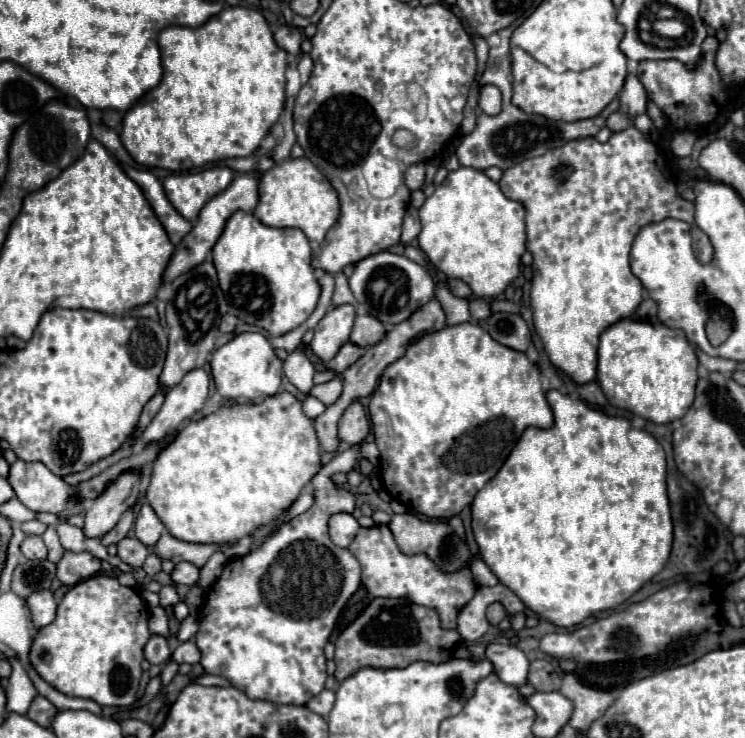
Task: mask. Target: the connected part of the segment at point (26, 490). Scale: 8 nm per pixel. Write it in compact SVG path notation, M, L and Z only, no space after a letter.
M25 460L13 462L9 470L9 484L15 490L15 496L33 512L51 512L57 514L61 520L69 520L71 516L85 512L85 500L75 496L75 488L69 486L61 476L53 474L41 462L25 462Z

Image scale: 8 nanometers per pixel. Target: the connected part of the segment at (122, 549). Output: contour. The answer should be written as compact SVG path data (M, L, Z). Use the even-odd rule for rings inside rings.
M123 538L119 544L117 544L117 556L131 564L133 568L139 568L143 566L145 558L147 558L147 546L143 546L137 538Z

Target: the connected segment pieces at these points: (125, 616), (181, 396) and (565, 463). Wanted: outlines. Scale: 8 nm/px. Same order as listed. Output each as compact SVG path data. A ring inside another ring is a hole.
M97 574L75 584L61 600L51 624L37 630L29 662L37 674L67 696L89 698L101 706L131 706L141 680L143 646L149 640L149 610L133 588Z
M195 368L183 376L183 380L171 388L165 396L161 410L155 414L147 430L143 432L143 442L155 442L163 438L169 430L181 428L189 418L197 416L209 396L209 374L203 368Z
M559 390L547 392L547 402L551 404L551 410L555 414L555 424L547 430L541 428L527 428L497 476L477 492L473 504L471 504L471 522L473 522L473 534L479 546L479 554L483 562L491 568L491 572L499 578L503 586L507 586L511 592L515 592L521 602L539 614L541 618L557 624L557 626L577 626L585 618L589 618L595 612L613 608L627 598L631 598L645 582L649 582L655 574L659 574L669 558L671 542L673 542L673 522L669 512L669 500L667 500L667 484L665 484L665 452L661 444L645 430L637 430L631 426L627 418L609 416L601 410L589 408L583 400L573 398Z

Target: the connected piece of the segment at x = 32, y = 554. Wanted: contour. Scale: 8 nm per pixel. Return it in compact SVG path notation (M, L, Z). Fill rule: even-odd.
M27 536L21 544L21 552L29 560L45 560L47 558L47 548L45 548L41 536Z

